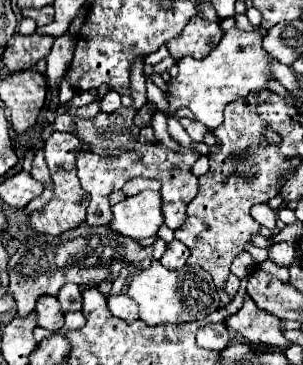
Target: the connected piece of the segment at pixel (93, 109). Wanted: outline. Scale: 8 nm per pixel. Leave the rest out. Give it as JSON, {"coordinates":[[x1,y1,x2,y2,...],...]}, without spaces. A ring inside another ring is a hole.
{"coordinates":[[96,100,88,105,88,110,78,110,78,108,73,106,68,106,67,110,67,113,75,114,80,118,95,118,99,112,99,102]]}

